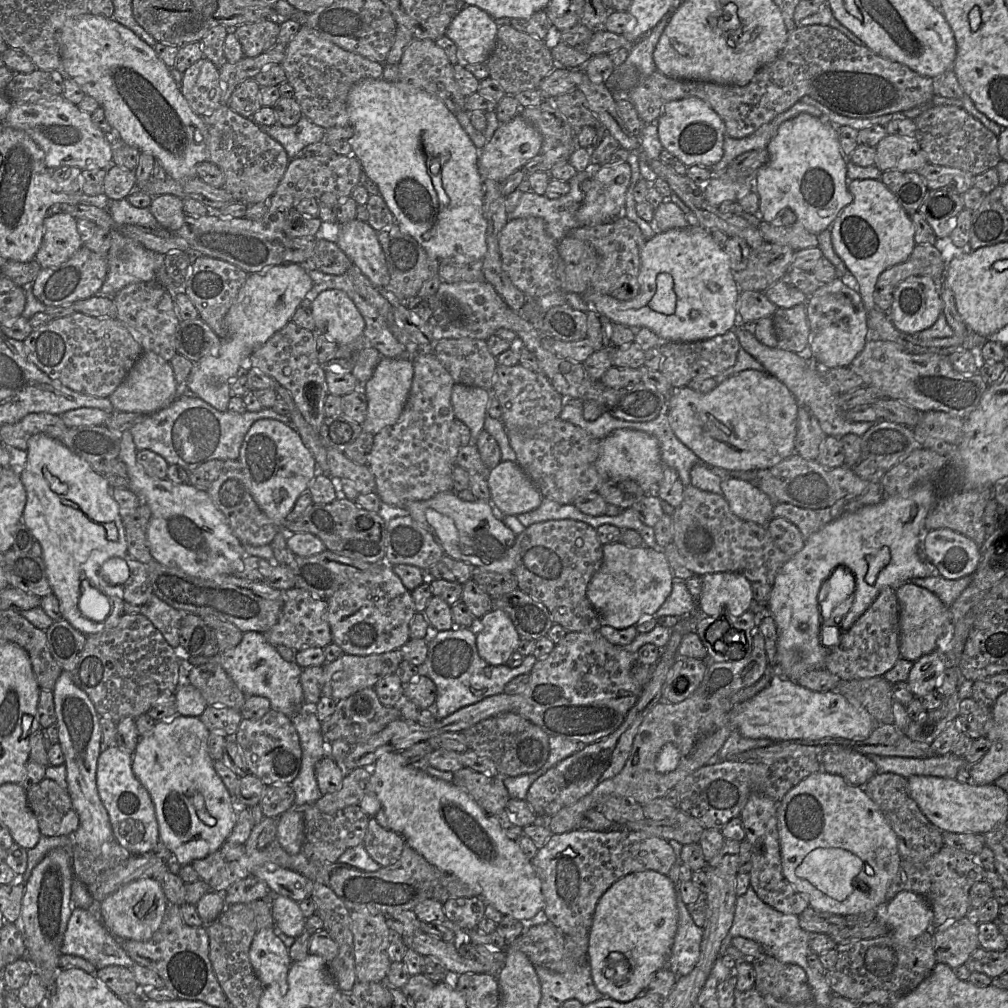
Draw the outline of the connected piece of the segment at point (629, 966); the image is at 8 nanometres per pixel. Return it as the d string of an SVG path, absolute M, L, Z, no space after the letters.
M646 870L614 882L597 902L589 932L588 964L596 988L619 1002L641 995L654 974L668 968L677 929L676 891L668 875Z

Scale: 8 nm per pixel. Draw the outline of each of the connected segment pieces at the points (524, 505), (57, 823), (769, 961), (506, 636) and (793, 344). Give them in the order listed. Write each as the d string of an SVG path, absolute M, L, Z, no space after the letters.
M501 461L485 478L491 501L505 515L517 516L541 504L542 494L516 462Z
M43 779L27 790L27 801L35 815L41 835L73 835L79 827L68 790L51 779Z
M766 954L754 958L753 966L756 974L755 988L761 994L771 995L791 1005L811 1000L812 992L807 974L800 966L782 963Z
M492 609L470 627L476 634L479 656L493 666L504 665L516 651L520 636L508 616L501 609Z
M806 304L791 308L777 308L773 315L777 348L804 354L808 351L810 327Z

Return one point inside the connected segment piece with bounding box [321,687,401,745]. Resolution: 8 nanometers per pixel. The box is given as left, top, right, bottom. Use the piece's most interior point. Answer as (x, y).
(356, 718)

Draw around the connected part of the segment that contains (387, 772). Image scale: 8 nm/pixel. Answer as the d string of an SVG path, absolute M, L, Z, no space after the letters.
M392 751L380 756L371 766L371 792L381 802L390 830L401 835L406 844L444 874L458 877L486 903L492 904L504 916L528 921L544 910L541 880L531 862L515 840L509 839L499 823L490 817L474 799L454 783L437 779L420 767L410 764L401 752Z

